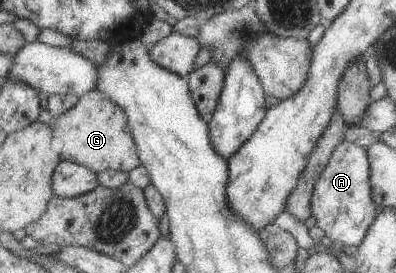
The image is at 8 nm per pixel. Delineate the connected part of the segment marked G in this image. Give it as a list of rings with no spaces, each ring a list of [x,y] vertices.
[[[95,88],[85,92],[66,112],[49,124],[52,141],[60,161],[88,167],[92,172],[105,170],[124,171],[140,165],[137,148],[131,137],[123,110]]]

